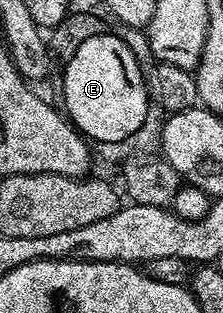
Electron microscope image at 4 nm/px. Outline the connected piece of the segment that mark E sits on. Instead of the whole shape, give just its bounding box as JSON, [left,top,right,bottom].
[63,31,151,141]

